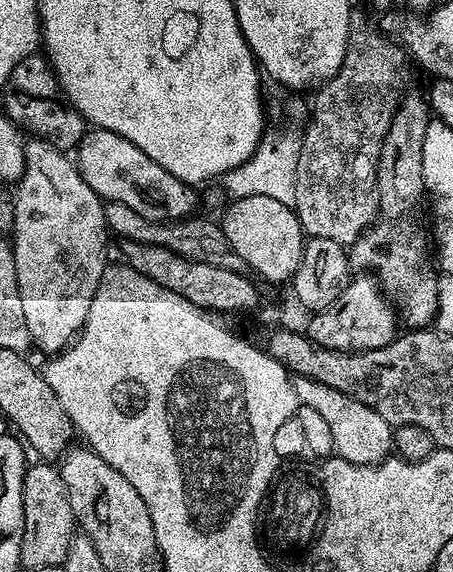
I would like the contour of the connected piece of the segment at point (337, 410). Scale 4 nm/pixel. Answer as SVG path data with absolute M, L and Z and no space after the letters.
M296 377L294 379L295 391L300 403L313 412L318 412L329 424L329 432L333 432L335 454L340 458L349 460L353 464L362 466L375 466L384 462L393 450L393 428L373 408L361 404L353 396L345 392L337 392L337 388L329 388L329 384L321 384L312 378Z

